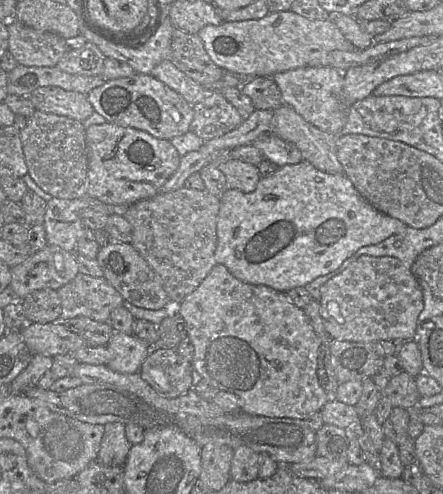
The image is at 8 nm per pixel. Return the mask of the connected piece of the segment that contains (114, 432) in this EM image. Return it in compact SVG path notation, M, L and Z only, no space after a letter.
M107 423L96 460L106 466L122 466L131 446L126 437L125 424Z

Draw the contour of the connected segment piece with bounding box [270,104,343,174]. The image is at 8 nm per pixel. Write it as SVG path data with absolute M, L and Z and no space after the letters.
M282 104L273 110L270 133L295 145L303 160L318 170L343 174L337 157L338 135L329 134L310 124L290 106Z

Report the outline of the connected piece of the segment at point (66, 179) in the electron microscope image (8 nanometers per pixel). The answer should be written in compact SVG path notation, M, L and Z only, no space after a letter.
M35 110L20 131L28 174L54 198L77 199L87 195L88 155L85 128L80 121Z

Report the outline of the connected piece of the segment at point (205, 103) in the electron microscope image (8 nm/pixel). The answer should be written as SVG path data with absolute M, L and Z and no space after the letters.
M209 92L200 102L193 104L190 131L203 141L221 137L242 122L237 109L219 92Z

